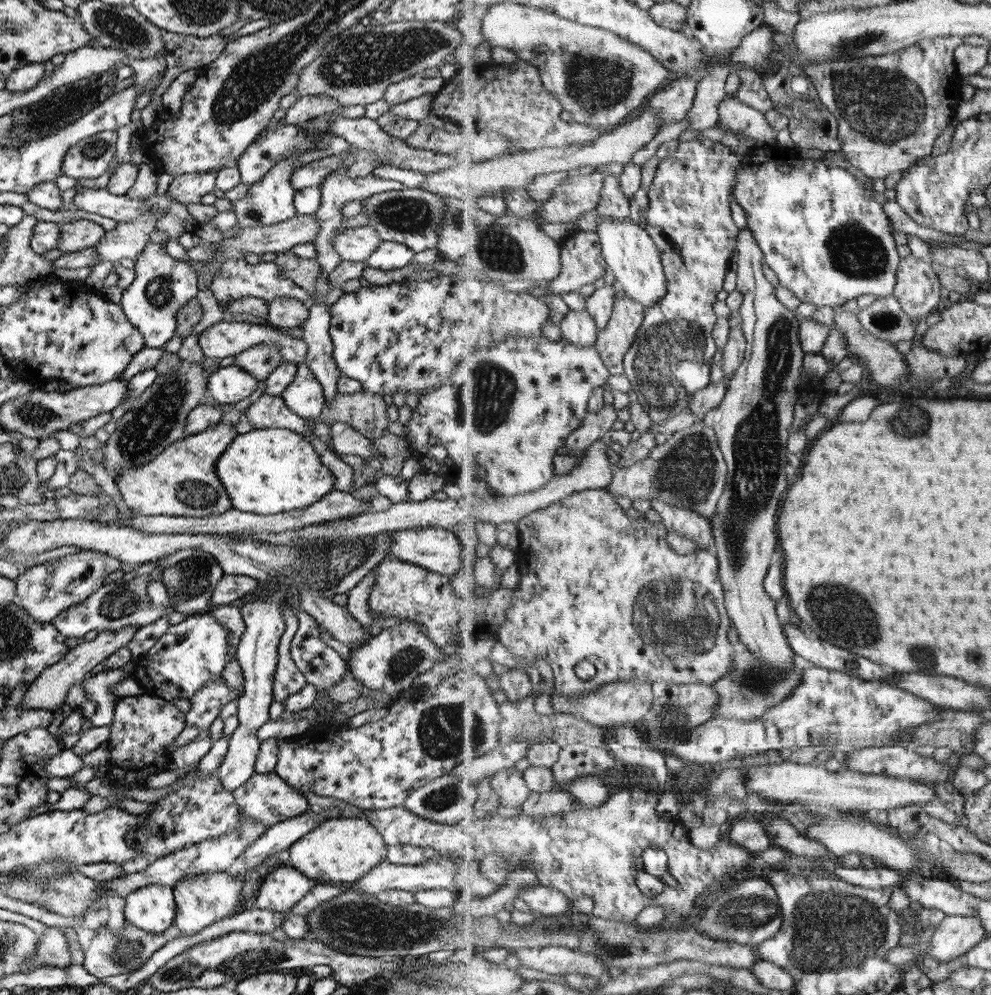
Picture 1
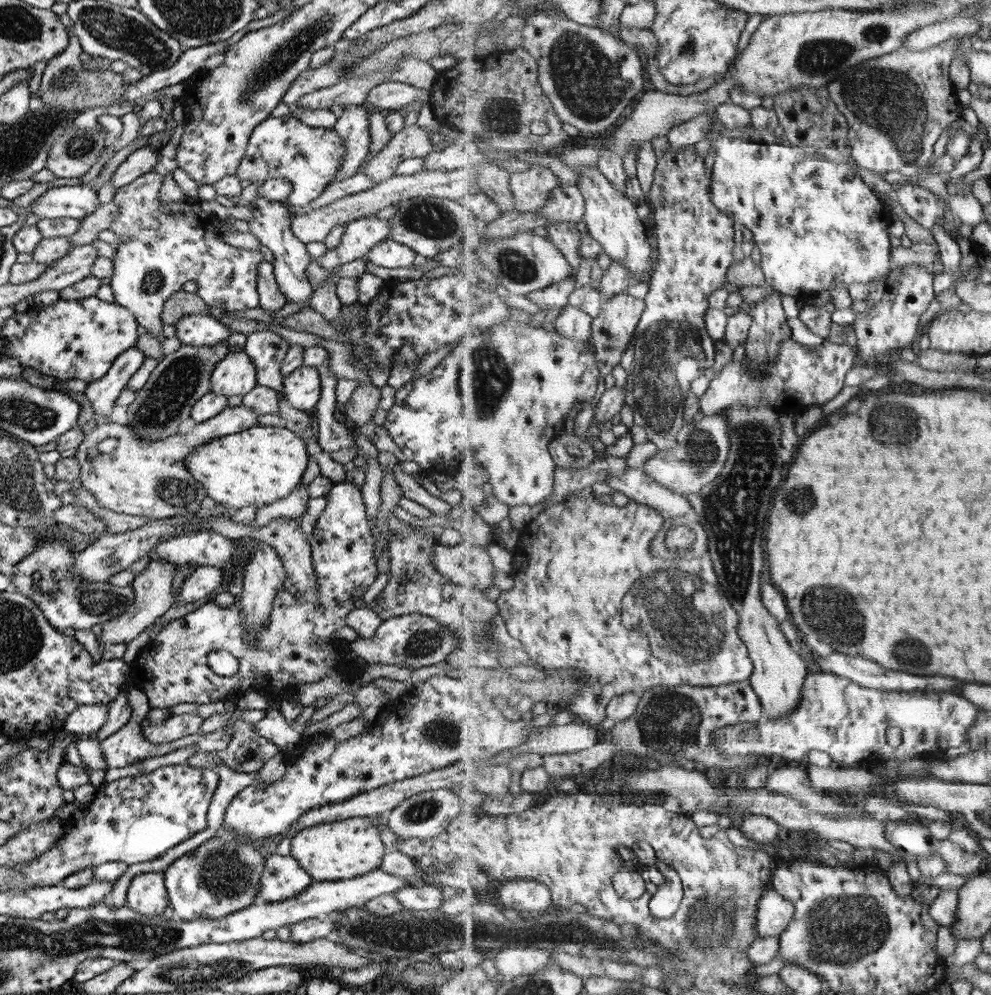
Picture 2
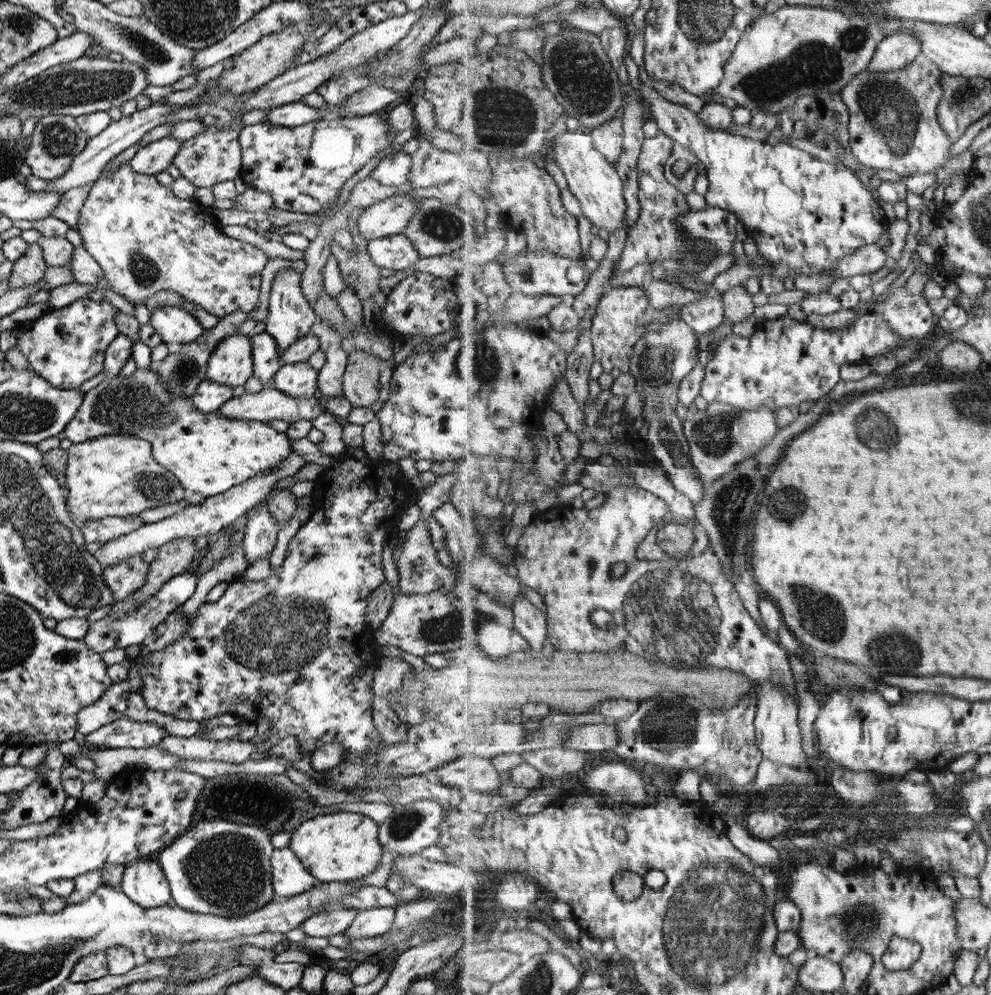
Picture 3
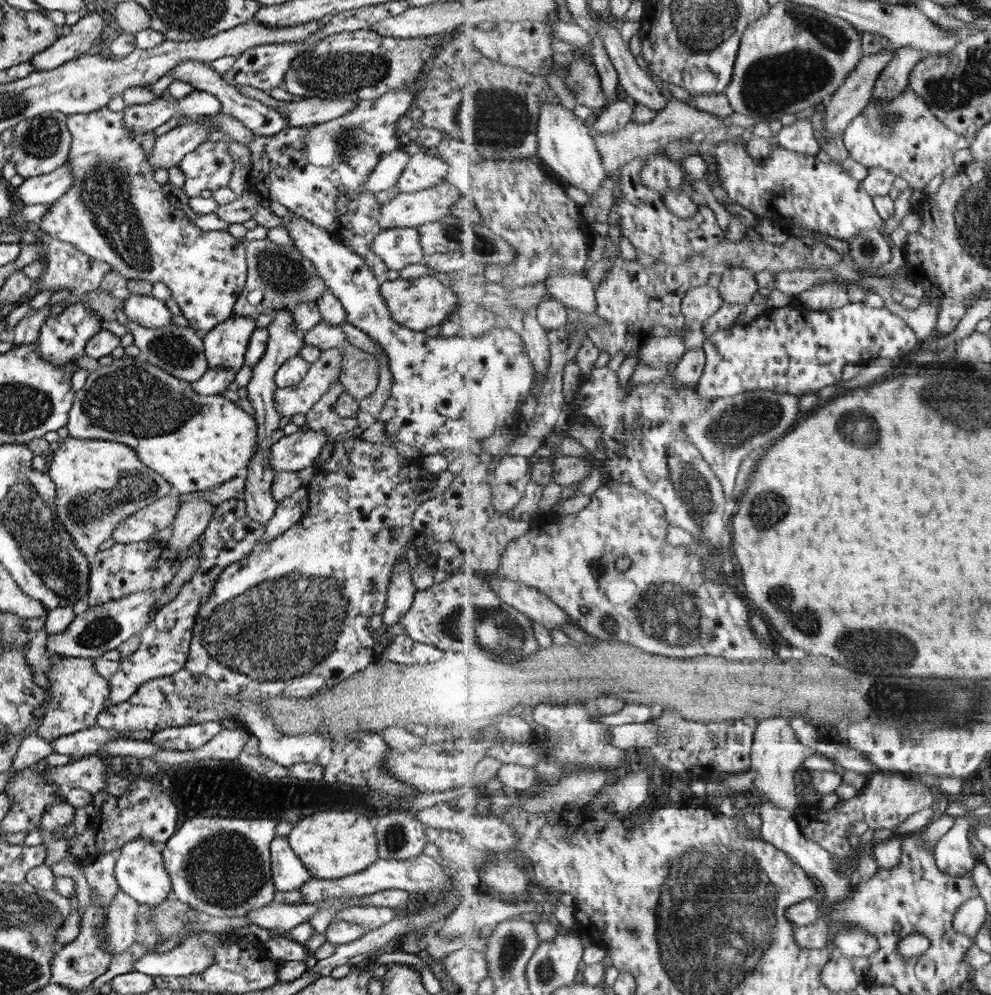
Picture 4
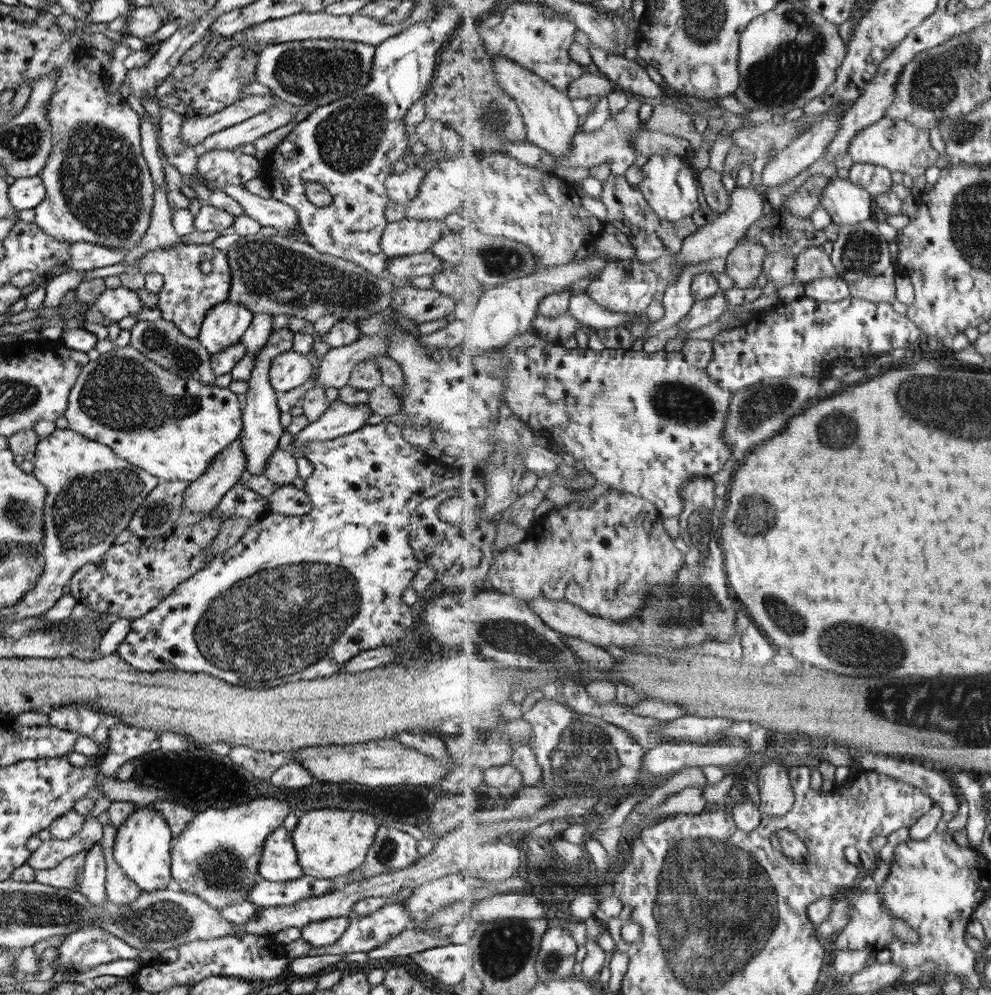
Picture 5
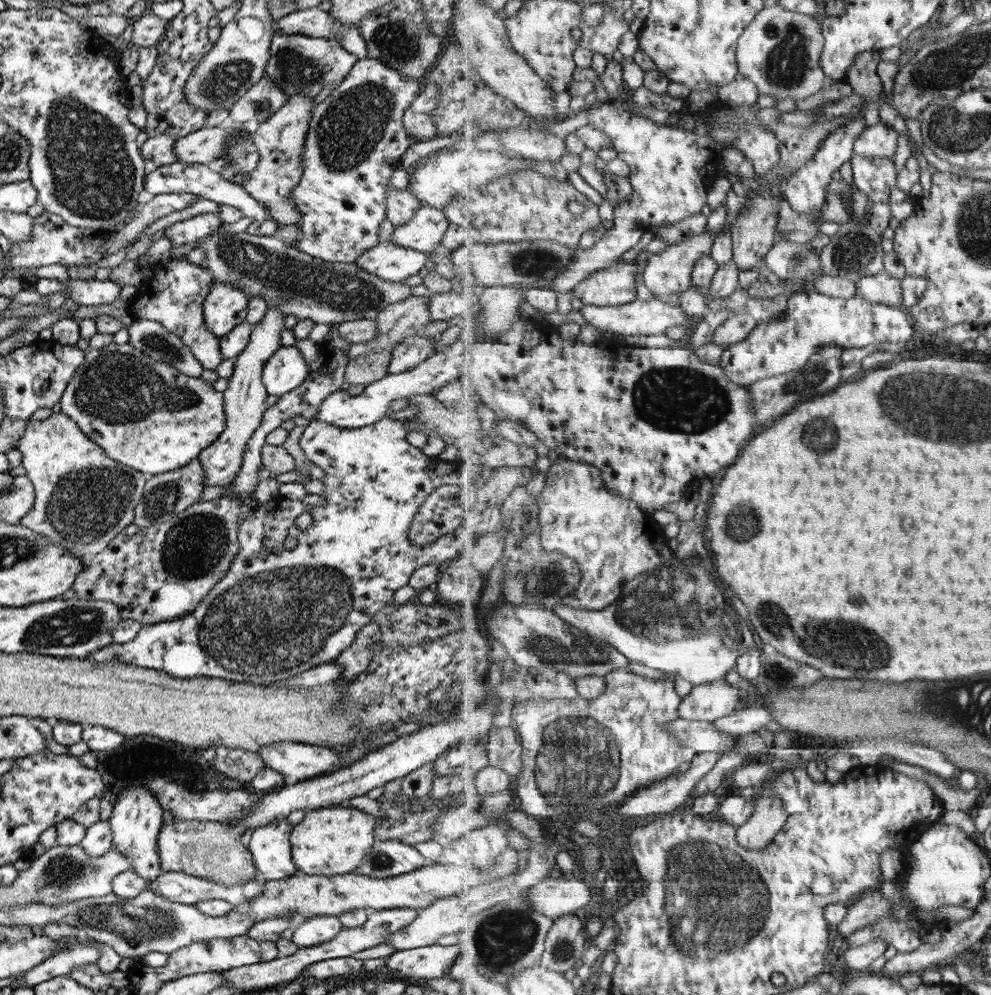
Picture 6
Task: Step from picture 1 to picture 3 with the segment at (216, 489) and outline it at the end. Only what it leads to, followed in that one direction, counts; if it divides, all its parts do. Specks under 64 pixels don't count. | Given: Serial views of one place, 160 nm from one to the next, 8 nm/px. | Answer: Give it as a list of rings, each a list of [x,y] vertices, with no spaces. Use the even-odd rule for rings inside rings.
[[[262,387],[254,393],[243,393],[223,402],[217,410],[219,416],[230,419],[254,420],[268,423],[271,420],[312,420],[321,415],[319,402],[315,397],[300,399],[275,390]],[[105,434],[70,445],[64,476],[66,505],[77,527],[90,520],[137,515],[151,507],[178,503],[188,495],[171,472],[153,460],[149,442],[126,434]]]

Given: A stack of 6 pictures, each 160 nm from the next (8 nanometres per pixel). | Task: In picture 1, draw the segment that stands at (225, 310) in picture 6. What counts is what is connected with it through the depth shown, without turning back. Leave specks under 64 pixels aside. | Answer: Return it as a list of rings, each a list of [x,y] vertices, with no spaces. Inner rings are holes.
[[[235,365],[217,368],[207,381],[207,396],[219,404],[236,404],[257,390],[257,381]]]

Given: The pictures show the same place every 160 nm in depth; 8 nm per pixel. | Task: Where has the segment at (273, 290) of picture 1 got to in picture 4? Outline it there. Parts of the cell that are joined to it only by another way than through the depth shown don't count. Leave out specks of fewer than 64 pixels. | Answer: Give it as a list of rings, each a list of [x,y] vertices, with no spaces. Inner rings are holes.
[[[105,106],[91,111],[89,114],[67,115],[65,125],[67,125],[67,131],[69,131],[69,135],[71,135],[71,148],[69,148],[66,162],[67,165],[69,165],[69,169],[71,169],[73,182],[71,186],[65,190],[64,194],[61,195],[61,198],[57,198],[54,202],[49,204],[49,208],[45,211],[45,214],[36,223],[36,228],[42,230],[42,232],[46,232],[51,238],[57,238],[61,242],[66,242],[74,246],[78,251],[81,251],[82,254],[93,258],[93,260],[105,262],[112,272],[118,274],[119,279],[122,281],[129,279],[144,280],[150,283],[162,282],[170,290],[170,296],[177,303],[180,315],[187,320],[188,326],[192,327],[198,334],[211,330],[218,322],[233,316],[232,308],[234,302],[237,300],[243,288],[245,278],[247,278],[244,241],[231,237],[227,231],[223,230],[199,230],[199,228],[188,221],[188,218],[184,216],[183,212],[177,212],[176,209],[171,207],[171,203],[169,203],[169,201],[165,199],[165,195],[163,195],[161,186],[153,179],[153,170],[151,166],[145,162],[145,156],[137,138],[133,138],[133,136],[129,136],[129,134],[125,132],[125,126],[123,126],[123,110],[113,112]]]

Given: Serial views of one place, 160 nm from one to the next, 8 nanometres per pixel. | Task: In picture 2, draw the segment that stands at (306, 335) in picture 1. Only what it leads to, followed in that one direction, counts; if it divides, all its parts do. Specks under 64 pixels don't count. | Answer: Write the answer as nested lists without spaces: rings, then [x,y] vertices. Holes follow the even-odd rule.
[[[328,355],[316,368],[320,378],[320,395],[312,416],[315,425],[316,443],[327,453],[355,445],[354,429],[347,423],[339,423],[334,419],[338,406],[334,395],[334,386],[338,381],[329,369]]]

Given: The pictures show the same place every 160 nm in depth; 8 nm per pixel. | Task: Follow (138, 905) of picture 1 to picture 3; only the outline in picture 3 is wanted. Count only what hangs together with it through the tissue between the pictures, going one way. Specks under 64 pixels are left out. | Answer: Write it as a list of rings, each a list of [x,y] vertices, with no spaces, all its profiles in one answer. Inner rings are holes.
[[[147,856],[124,864],[120,878],[120,892],[143,908],[170,904],[169,886],[157,859]]]

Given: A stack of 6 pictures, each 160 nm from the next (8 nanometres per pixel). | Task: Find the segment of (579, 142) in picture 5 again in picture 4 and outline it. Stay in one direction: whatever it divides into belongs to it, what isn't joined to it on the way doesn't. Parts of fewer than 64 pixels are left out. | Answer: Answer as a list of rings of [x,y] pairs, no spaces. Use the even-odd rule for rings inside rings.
[[[672,97],[668,105],[659,111],[657,116],[647,124],[637,124],[631,120],[623,130],[609,132],[609,134],[599,134],[595,136],[595,145],[597,151],[601,153],[603,167],[609,174],[615,172],[620,167],[625,167],[635,159],[649,159],[651,156],[661,153],[670,143],[675,143],[683,138],[691,137],[691,134],[697,131],[703,131],[705,134],[713,130],[731,130],[732,127],[724,127],[722,121],[719,121],[715,115],[699,110],[694,106],[689,106],[687,102],[680,101]]]

